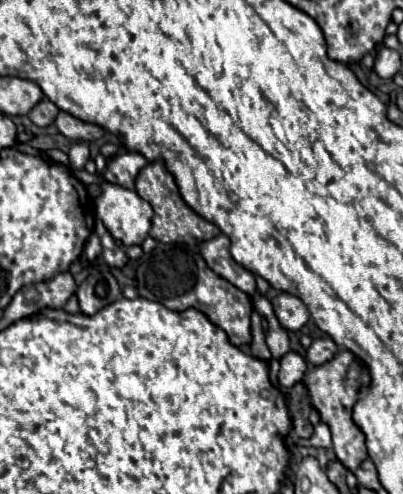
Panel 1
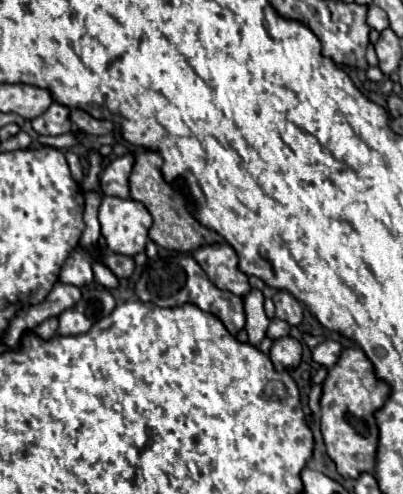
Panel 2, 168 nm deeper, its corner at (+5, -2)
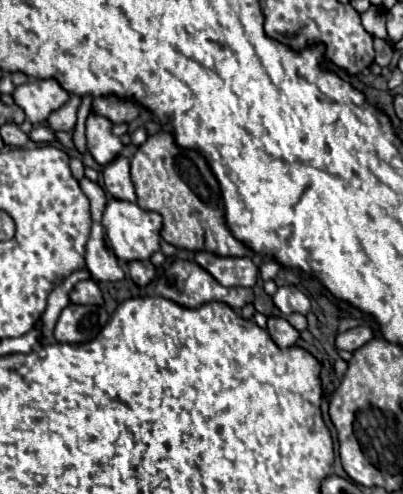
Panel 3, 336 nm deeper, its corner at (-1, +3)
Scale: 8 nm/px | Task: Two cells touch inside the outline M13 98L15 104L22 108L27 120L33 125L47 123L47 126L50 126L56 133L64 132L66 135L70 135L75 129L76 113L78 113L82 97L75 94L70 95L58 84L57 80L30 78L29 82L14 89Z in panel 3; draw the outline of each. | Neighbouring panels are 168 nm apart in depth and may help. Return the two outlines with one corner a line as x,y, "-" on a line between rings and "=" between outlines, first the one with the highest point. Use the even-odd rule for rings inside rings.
30,78
29,82
14,89
13,100
26,113
27,120
33,125
47,123
48,116
60,109
70,99
70,93
54,79
=
72,94
70,99
48,116
47,126
50,126
56,133
64,132
66,135
70,135
76,126
76,113
78,113
79,106
81,105
82,97

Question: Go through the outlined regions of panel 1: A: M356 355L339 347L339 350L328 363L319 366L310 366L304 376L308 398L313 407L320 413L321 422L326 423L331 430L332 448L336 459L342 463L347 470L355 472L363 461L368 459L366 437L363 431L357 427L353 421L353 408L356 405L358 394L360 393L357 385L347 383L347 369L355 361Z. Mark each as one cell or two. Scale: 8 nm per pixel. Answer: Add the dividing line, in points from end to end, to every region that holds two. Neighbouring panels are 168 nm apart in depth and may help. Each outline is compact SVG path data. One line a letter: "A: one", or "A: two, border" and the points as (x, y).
A: one

